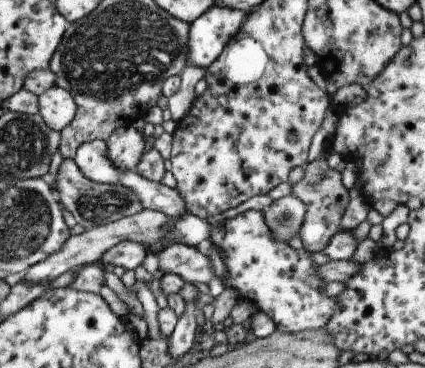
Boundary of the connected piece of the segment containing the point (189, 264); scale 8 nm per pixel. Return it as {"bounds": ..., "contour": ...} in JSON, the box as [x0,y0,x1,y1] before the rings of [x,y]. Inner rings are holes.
{"bounds":[157,244,214,283],"contour":[[[172,244],[157,254],[158,269],[163,274],[178,275],[185,283],[205,283],[214,277],[210,261],[193,246]]]}

